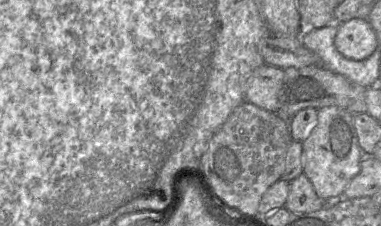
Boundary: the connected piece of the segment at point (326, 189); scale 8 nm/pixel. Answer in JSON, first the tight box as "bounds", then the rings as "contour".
{"bounds":[303,106,363,200],"contour":[[[328,106],[318,109],[318,117],[303,145],[303,173],[312,183],[319,198],[327,200],[343,193],[360,172],[363,152],[358,144],[354,116],[344,108]]]}

